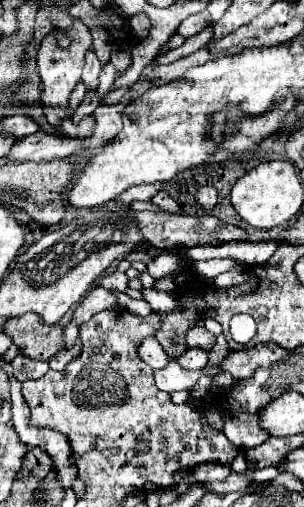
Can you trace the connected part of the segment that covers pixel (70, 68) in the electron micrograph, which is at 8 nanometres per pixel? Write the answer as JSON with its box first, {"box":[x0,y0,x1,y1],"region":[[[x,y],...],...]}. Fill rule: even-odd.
{"box":[37,24,91,108],"region":[[[75,24],[75,28],[71,28],[71,38],[73,44],[65,50],[55,48],[55,36],[45,36],[41,42],[41,48],[37,52],[37,70],[41,76],[41,84],[43,84],[43,92],[41,92],[41,104],[45,108],[69,108],[69,100],[71,100],[71,92],[75,90],[75,86],[81,82],[81,70],[85,64],[85,54],[91,50],[91,32],[87,28],[79,28],[79,24]]]}

